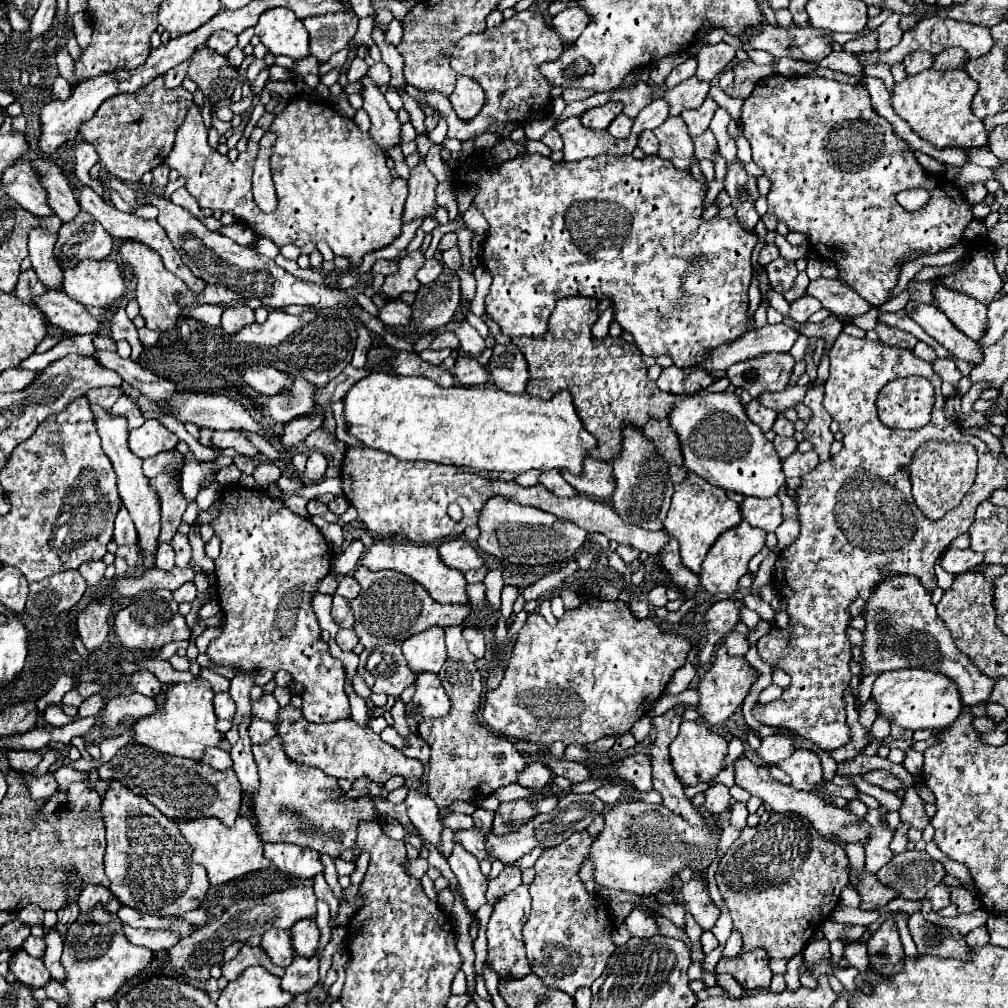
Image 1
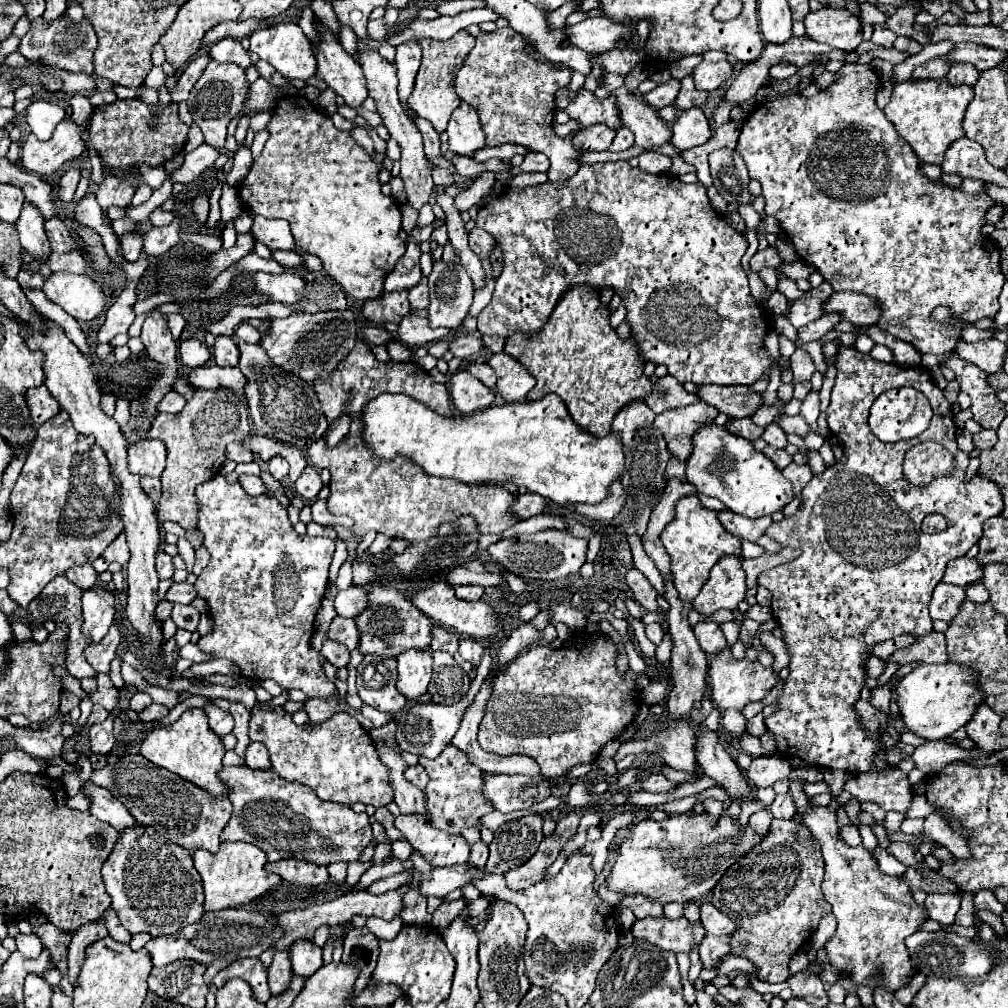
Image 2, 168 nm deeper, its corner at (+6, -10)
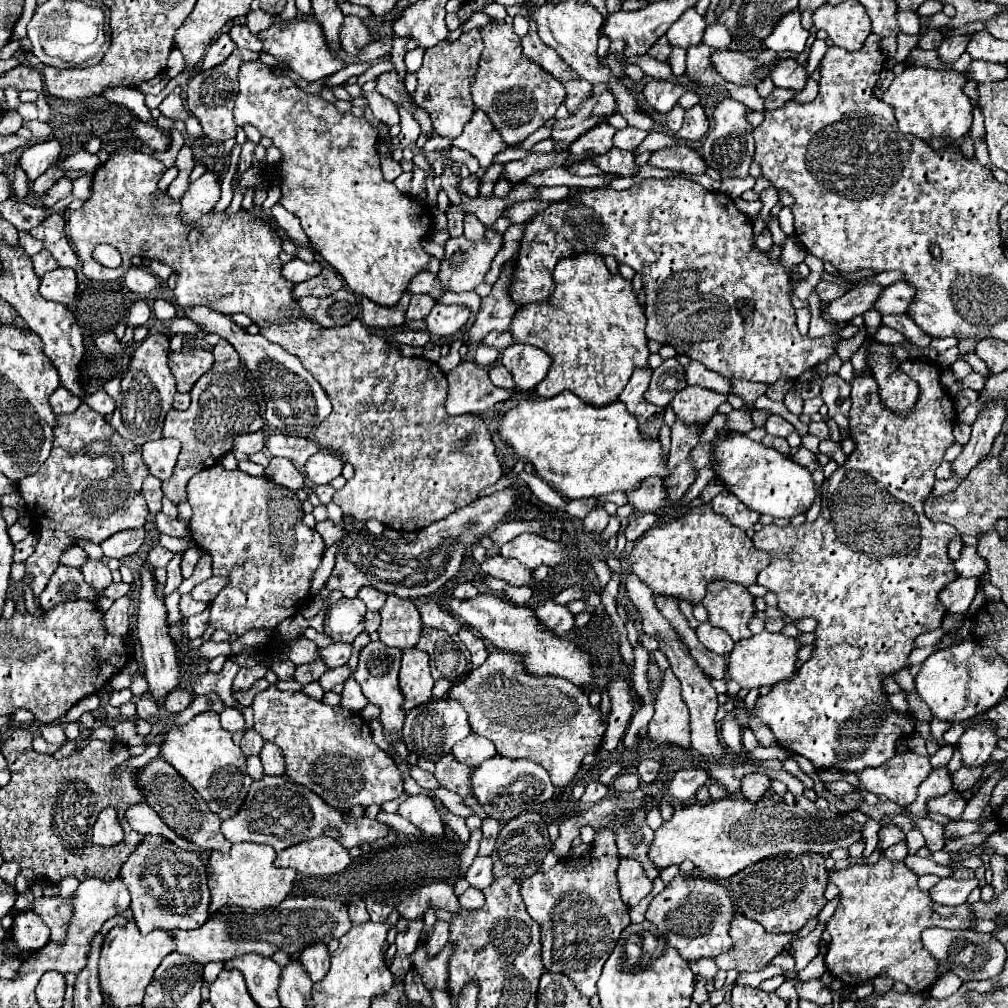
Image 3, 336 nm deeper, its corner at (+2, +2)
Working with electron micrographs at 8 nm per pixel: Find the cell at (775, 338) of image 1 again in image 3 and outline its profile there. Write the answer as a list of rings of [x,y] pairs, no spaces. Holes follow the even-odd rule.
[[[865,282],[861,288],[853,288],[845,296],[841,296],[839,300],[833,300],[821,316],[825,320],[835,318],[837,322],[849,322],[851,318],[871,310],[875,306],[875,302],[879,300],[883,288],[885,286],[881,286],[881,284]]]

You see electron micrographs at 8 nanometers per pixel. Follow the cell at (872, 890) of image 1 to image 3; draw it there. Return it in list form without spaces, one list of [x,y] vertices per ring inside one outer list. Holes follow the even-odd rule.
[[[879,858],[877,864],[857,864],[849,870],[831,872],[831,882],[839,886],[841,890],[841,904],[837,906],[833,918],[827,924],[827,930],[831,934],[829,952],[825,956],[829,972],[839,978],[843,984],[861,984],[867,980],[873,980],[875,976],[887,976],[891,980],[899,980],[907,984],[909,992],[927,992],[941,974],[947,972],[947,968],[927,952],[927,948],[921,942],[921,932],[931,926],[949,928],[949,930],[971,930],[975,914],[971,910],[971,904],[959,904],[959,906],[941,906],[935,904],[929,896],[929,892],[919,890],[917,886],[917,874],[911,872],[905,864],[891,862],[887,858]]]

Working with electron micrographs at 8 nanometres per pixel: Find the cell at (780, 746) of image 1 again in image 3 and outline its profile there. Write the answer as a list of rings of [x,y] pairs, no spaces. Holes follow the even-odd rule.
[[[747,774],[741,780],[741,794],[749,802],[759,802],[771,790],[771,780],[763,774]]]

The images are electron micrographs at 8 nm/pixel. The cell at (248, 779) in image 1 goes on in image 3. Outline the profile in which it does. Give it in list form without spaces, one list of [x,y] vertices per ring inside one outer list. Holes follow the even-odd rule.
[[[255,664],[253,668],[241,668],[233,680],[233,690],[237,692],[245,692],[251,688],[251,684],[259,678],[263,678],[267,672],[267,668],[263,664]]]

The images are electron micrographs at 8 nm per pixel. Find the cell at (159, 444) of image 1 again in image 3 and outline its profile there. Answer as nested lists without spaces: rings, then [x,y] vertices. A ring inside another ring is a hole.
[[[161,438],[153,442],[145,442],[143,460],[155,478],[167,480],[173,474],[173,468],[177,464],[179,450],[181,450],[181,444],[175,438]]]

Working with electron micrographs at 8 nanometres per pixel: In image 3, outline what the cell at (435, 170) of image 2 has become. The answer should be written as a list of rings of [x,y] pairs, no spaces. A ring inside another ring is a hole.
[[[477,176],[465,178],[465,180],[461,182],[459,190],[461,190],[465,196],[469,196],[469,198],[477,198],[477,196],[479,196],[479,180],[477,180]]]

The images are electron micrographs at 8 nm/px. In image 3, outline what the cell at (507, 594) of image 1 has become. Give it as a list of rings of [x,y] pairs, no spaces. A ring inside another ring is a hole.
[[[429,700],[427,704],[413,708],[405,716],[405,726],[403,726],[403,738],[405,738],[407,748],[415,752],[417,756],[433,760],[433,762],[449,754],[457,742],[469,736],[469,732],[471,728],[467,724],[465,710],[455,700]]]

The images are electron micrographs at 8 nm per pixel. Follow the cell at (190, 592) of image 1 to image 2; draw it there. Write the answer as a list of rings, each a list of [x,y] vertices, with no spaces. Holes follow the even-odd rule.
[[[173,604],[171,618],[179,628],[185,628],[189,632],[195,632],[195,628],[199,624],[199,612],[189,604]]]

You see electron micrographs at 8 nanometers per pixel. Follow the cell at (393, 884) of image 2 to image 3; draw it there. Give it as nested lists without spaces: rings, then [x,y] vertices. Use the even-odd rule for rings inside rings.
[[[417,794],[417,796],[409,796],[397,810],[397,814],[401,814],[405,820],[409,820],[413,826],[417,826],[419,830],[423,830],[425,834],[431,836],[441,836],[445,832],[443,822],[437,814],[437,808],[433,804],[433,800],[425,794]]]

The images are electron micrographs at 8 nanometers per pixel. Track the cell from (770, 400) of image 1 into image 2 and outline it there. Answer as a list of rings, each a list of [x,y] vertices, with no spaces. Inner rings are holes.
[[[781,414],[779,418],[777,418],[777,422],[775,424],[779,424],[787,434],[791,434],[791,432],[795,432],[795,434],[799,434],[799,436],[805,436],[807,434],[807,430],[809,430],[809,424],[803,420],[803,416],[787,416],[787,414]]]

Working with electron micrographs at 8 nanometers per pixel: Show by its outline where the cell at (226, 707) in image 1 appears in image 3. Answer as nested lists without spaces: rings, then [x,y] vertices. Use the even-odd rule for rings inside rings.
[[[227,708],[225,712],[221,712],[221,726],[223,726],[229,734],[235,734],[235,732],[247,732],[245,720],[243,720],[241,712],[235,710],[235,708]]]

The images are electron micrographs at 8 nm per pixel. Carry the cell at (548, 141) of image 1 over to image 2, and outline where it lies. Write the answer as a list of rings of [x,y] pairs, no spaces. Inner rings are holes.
[[[529,152],[523,160],[521,166],[513,168],[511,174],[519,174],[519,172],[547,172],[549,170],[549,158],[543,152]]]

